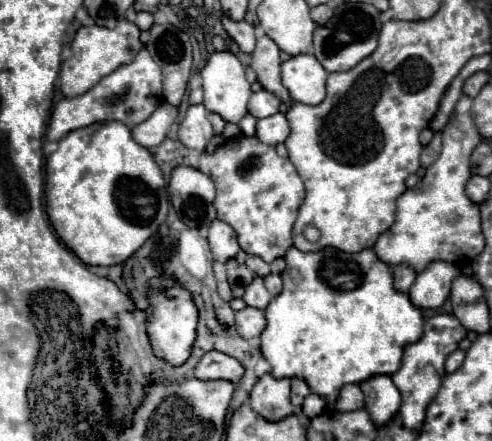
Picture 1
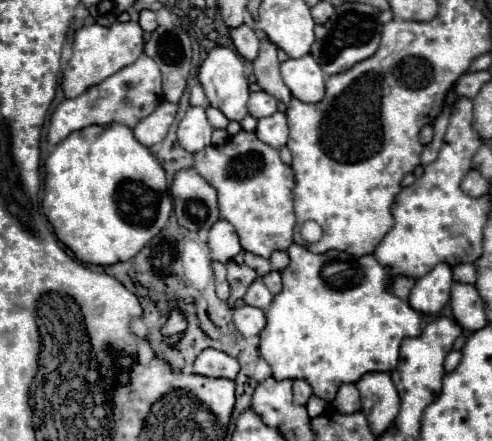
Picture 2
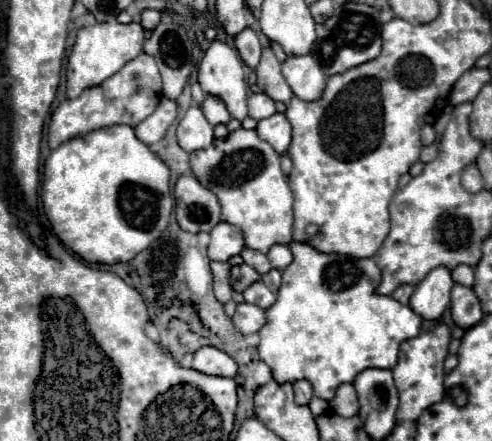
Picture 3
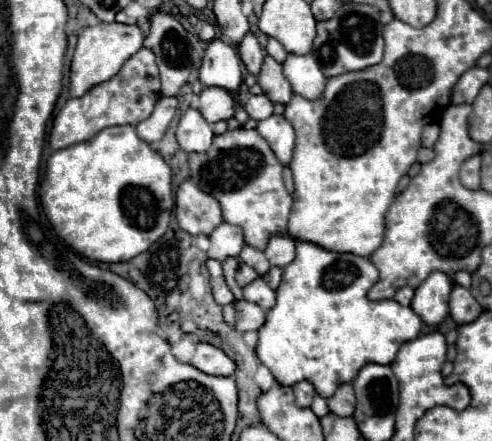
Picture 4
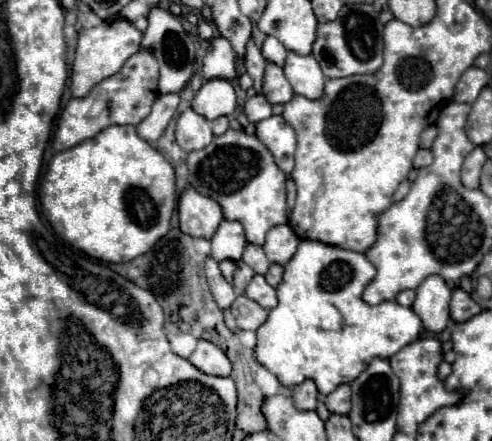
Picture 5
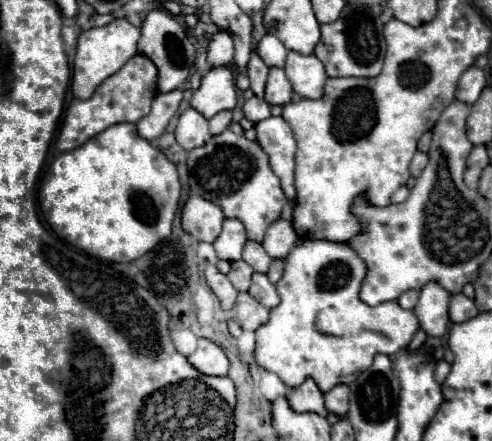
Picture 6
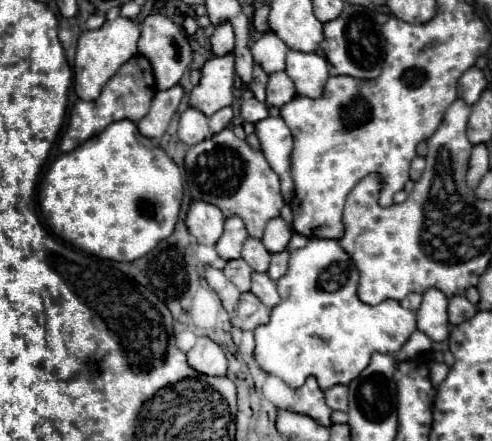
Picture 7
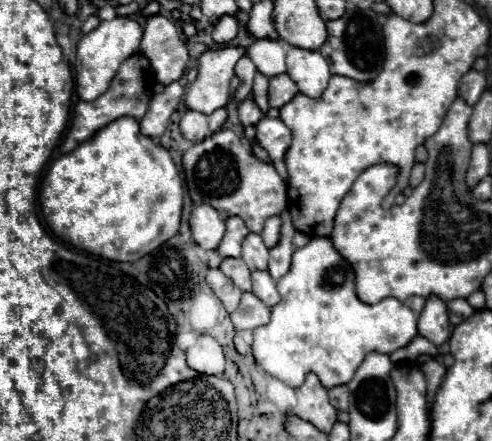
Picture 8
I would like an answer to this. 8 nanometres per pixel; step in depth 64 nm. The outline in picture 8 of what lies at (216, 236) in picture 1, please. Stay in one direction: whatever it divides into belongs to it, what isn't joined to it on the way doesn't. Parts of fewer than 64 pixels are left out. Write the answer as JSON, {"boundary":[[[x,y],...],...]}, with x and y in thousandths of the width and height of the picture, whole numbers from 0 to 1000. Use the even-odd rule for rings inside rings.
{"boundary":[[[467,490],[459,499],[459,531],[443,558],[443,571],[459,585],[459,580],[476,580],[476,585],[488,585],[488,558],[492,558],[492,544],[496,535],[504,531],[504,512],[496,508],[492,494],[484,490]]]}

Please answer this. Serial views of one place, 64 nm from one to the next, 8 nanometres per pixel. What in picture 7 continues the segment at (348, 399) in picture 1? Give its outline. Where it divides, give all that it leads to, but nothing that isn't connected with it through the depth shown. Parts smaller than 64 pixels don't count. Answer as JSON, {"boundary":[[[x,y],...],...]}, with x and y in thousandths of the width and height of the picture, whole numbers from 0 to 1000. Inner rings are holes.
{"boundary":[[[675,875],[663,884],[663,912],[675,930],[707,934],[707,875]]]}

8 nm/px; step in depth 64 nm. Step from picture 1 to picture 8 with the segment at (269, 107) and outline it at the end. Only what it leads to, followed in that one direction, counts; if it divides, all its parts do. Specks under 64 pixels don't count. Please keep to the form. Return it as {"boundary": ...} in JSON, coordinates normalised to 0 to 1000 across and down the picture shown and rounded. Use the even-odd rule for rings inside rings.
{"boundary":[[[512,222],[496,227],[496,231],[484,240],[484,263],[488,263],[488,277],[492,277],[496,286],[516,286],[516,281],[524,281],[524,277],[537,268],[537,259],[528,254],[528,245],[520,240],[520,231],[516,231]]]}

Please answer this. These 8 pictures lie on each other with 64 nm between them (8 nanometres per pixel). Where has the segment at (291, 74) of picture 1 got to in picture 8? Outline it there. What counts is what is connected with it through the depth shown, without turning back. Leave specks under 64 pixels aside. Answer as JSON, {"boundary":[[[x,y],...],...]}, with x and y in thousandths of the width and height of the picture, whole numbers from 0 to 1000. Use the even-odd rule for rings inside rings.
{"boundary":[[[593,104],[581,127],[581,168],[602,186],[606,204],[630,222],[650,222],[671,181],[671,150],[650,118]]]}

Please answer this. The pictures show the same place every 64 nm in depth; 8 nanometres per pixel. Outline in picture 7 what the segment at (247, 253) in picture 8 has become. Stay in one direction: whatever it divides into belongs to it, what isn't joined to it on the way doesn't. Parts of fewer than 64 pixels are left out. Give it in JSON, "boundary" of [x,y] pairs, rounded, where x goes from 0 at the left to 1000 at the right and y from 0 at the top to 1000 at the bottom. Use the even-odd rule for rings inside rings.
{"boundary":[[[504,535],[492,562],[492,585],[504,594],[504,603],[520,617],[541,617],[549,599],[549,571],[537,562],[533,544]]]}

